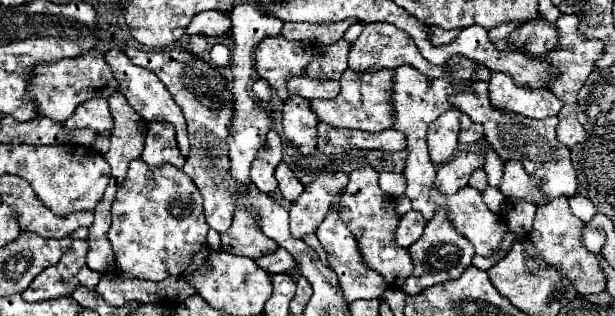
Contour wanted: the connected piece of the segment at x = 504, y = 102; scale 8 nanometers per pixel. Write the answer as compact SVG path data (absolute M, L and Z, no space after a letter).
M492 73L488 85L490 103L502 111L530 119L546 119L550 115L558 115L558 111L562 109L562 101L558 101L552 91L526 91L526 87L514 87L514 81L502 73Z

